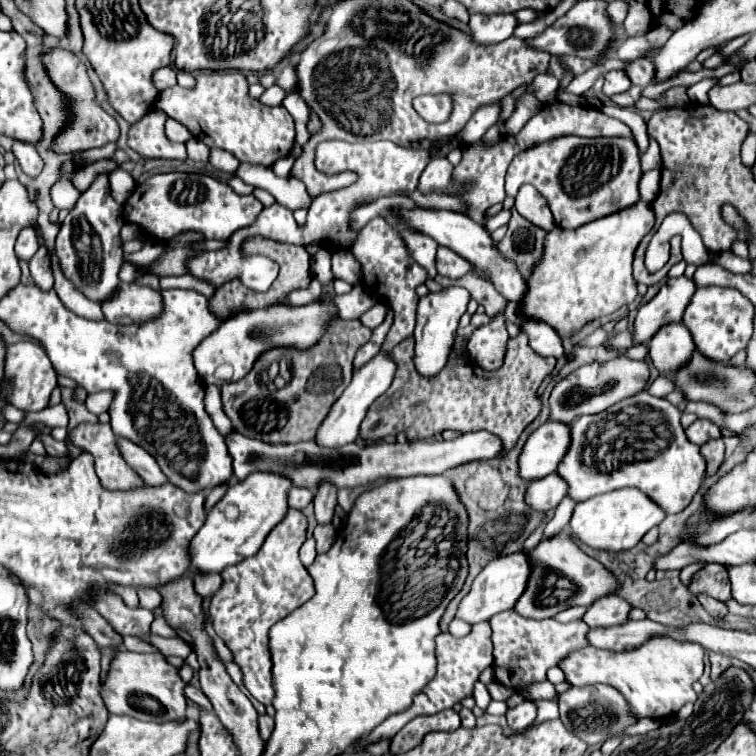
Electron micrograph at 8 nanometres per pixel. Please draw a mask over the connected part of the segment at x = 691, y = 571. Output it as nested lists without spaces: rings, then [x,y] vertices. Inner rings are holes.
[[[698,562],[698,564],[690,564],[690,566],[682,568],[682,572],[680,572],[680,580],[684,582],[684,586],[690,586],[692,576],[694,576],[698,570],[702,570],[704,566],[706,566],[706,562]]]

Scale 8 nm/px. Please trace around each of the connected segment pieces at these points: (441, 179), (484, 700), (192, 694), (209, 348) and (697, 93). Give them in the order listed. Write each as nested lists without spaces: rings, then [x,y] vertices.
[[[432,158],[420,176],[418,190],[422,192],[438,190],[444,194],[454,194],[460,192],[462,188],[452,182],[452,164],[446,158]]]
[[[478,682],[476,684],[476,688],[474,688],[474,698],[476,698],[476,704],[482,708],[482,710],[486,710],[486,706],[490,704],[490,694],[488,694],[488,690],[486,690],[486,684],[482,684],[482,682]]]
[[[186,686],[184,688],[184,694],[186,694],[186,698],[188,700],[192,700],[192,702],[196,702],[198,706],[202,706],[204,710],[210,710],[210,700],[206,700],[206,696],[204,696],[204,692],[200,690],[200,688],[194,688],[194,686]]]
[[[322,298],[320,302],[308,306],[278,306],[268,310],[254,310],[246,314],[238,314],[226,322],[222,322],[210,336],[206,336],[192,352],[194,368],[204,384],[222,386],[224,382],[236,382],[254,366],[254,358],[260,356],[262,350],[272,346],[296,346],[296,348],[312,348],[326,324],[330,324],[330,316],[336,314],[334,302]]]
[[[706,78],[691,86],[687,90],[687,95],[691,102],[698,102],[698,104],[707,104],[708,92],[717,83],[716,78]]]

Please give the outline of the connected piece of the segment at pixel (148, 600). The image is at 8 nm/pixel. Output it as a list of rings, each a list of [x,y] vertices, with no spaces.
[[[139,588],[137,594],[140,601],[140,607],[146,607],[150,611],[153,611],[153,609],[162,602],[162,597],[156,589]]]

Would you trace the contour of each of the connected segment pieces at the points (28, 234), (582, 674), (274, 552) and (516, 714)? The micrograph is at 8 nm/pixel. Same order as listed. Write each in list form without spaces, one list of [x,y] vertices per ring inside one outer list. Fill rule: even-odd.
[[[22,228],[22,232],[18,234],[18,240],[16,240],[16,256],[20,260],[30,260],[38,248],[40,248],[40,244],[38,244],[34,228]]]
[[[652,636],[650,640],[646,640],[640,648],[634,650],[626,650],[626,652],[612,652],[612,650],[598,650],[598,648],[582,648],[576,652],[570,652],[566,658],[560,660],[560,668],[564,672],[564,680],[570,686],[594,686],[594,684],[608,684],[612,688],[616,688],[624,700],[630,706],[630,712],[634,718],[670,718],[674,716],[686,702],[694,702],[696,700],[696,692],[692,690],[692,684],[702,676],[704,672],[704,650],[700,648],[700,644],[694,642],[680,642],[674,640],[670,636]]]
[[[290,508],[286,520],[282,520],[282,524],[270,532],[254,556],[242,560],[240,564],[228,566],[222,572],[224,582],[220,592],[212,596],[210,604],[216,634],[230,648],[234,662],[240,666],[246,690],[264,706],[272,704],[274,700],[268,632],[272,624],[292,614],[314,596],[314,582],[298,558],[298,550],[306,540],[306,526],[306,516],[300,510]]]
[[[524,700],[522,704],[518,704],[506,712],[508,726],[518,732],[526,730],[534,722],[534,716],[536,716],[536,702],[532,702],[532,700]]]

